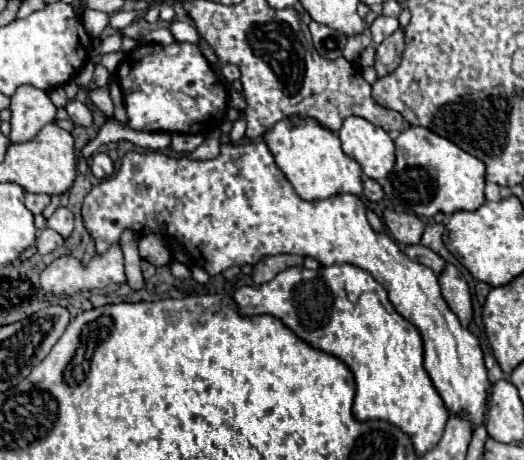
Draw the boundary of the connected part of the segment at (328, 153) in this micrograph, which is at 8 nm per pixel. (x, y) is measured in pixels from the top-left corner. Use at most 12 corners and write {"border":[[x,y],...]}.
{"border":[[308,118],[264,134],[302,200],[362,196],[362,168]]}

